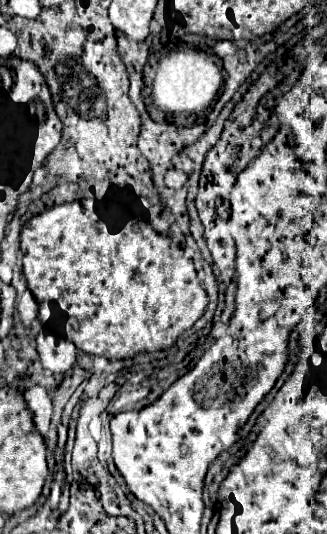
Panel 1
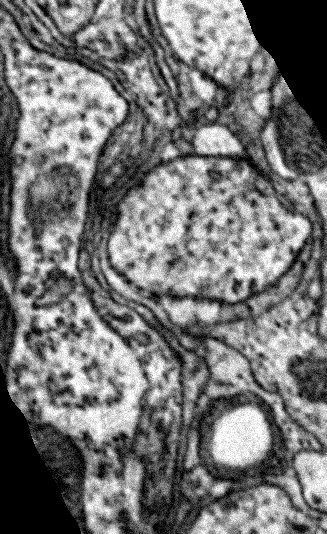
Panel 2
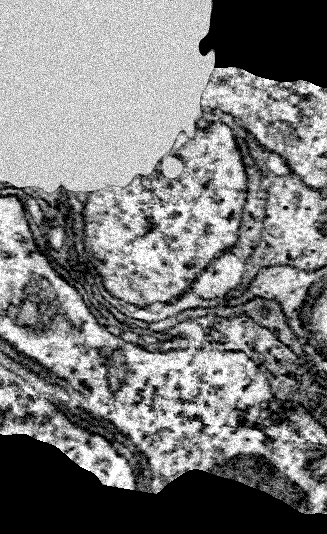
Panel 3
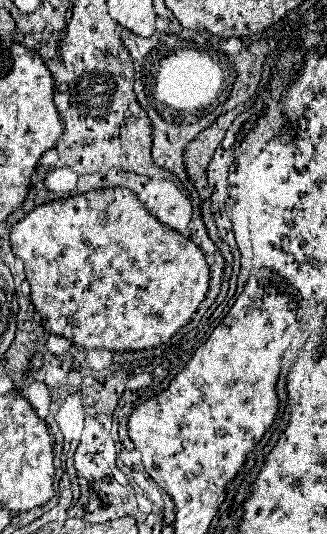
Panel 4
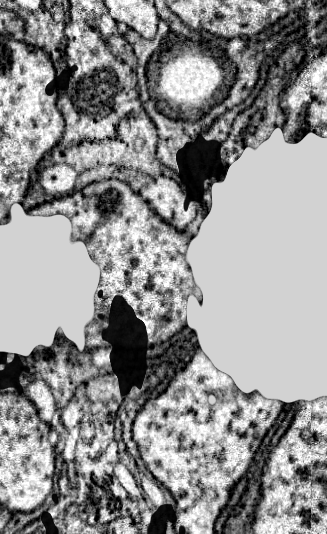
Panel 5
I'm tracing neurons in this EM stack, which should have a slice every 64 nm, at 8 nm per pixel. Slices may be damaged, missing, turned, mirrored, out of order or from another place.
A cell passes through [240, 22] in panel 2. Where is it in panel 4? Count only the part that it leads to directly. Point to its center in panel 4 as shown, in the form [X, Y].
[10, 447]

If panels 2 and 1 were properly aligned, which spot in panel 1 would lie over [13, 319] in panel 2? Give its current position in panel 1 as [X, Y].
[320, 297]

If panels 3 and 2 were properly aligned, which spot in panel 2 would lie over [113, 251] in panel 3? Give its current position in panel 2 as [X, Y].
[144, 218]

